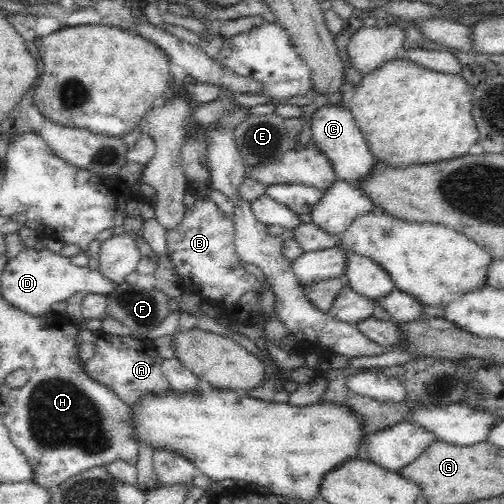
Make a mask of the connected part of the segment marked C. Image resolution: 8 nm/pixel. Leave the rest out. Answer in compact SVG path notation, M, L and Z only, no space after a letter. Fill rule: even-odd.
M329 103L317 108L310 116L310 128L312 140L332 163L337 178L354 185L354 182L358 184L362 178L366 178L366 174L370 174L370 166L374 164L376 158L370 152L368 143L348 108Z

